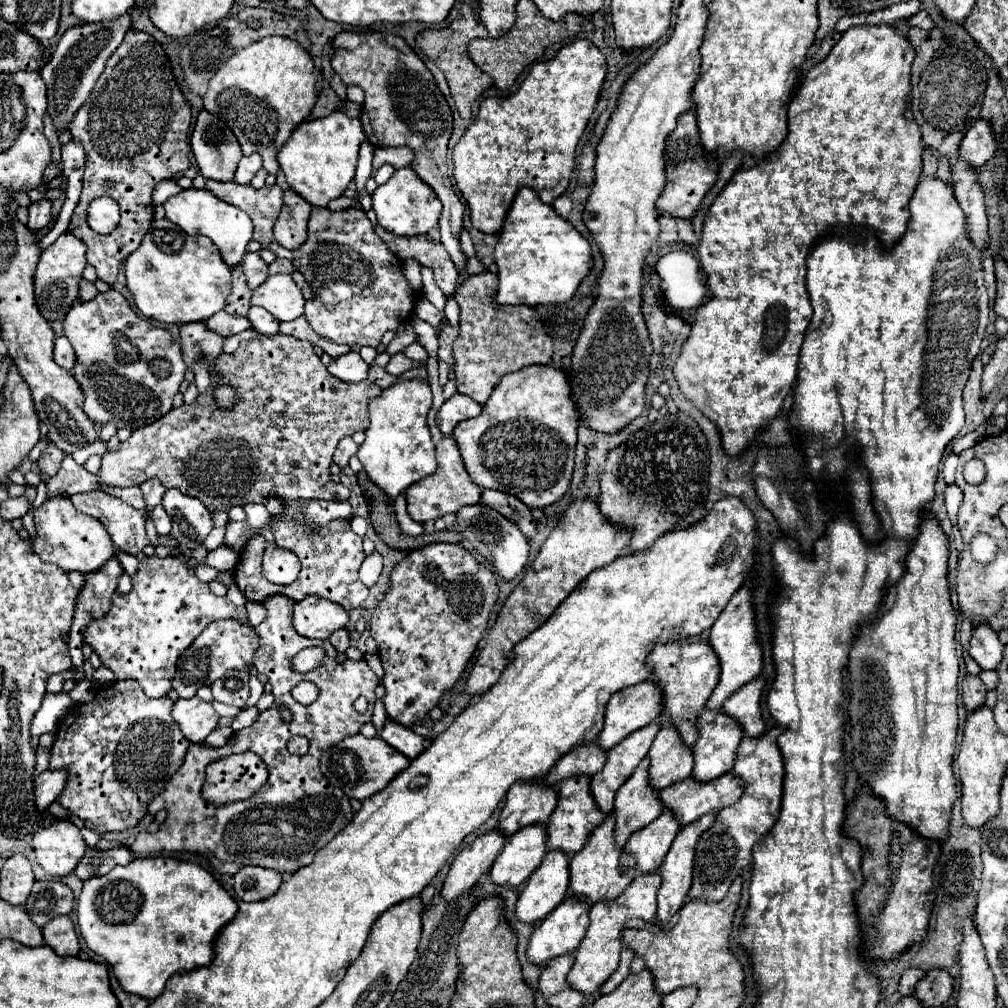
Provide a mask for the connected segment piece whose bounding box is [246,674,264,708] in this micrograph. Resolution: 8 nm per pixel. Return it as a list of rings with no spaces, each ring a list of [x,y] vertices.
[[[252,674],[250,676],[250,698],[246,700],[246,708],[252,708],[252,706],[256,706],[256,702],[258,702],[258,698],[262,696],[262,692],[264,692],[264,684]]]

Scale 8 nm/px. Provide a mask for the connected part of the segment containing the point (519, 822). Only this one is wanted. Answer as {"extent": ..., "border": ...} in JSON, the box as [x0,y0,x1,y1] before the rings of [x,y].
{"extent":[498,780,556,836],"border":[[[532,780],[532,784],[514,784],[508,790],[498,828],[502,834],[510,836],[528,824],[548,820],[554,808],[556,790],[544,788],[544,780]]]}

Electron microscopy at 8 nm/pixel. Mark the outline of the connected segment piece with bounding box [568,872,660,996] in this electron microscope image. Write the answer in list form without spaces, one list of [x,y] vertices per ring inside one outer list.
[[[648,872],[648,876],[636,876],[632,884],[616,898],[616,900],[600,900],[590,910],[590,928],[576,950],[576,962],[568,974],[568,984],[582,992],[584,996],[598,996],[600,986],[608,980],[608,976],[618,968],[620,962],[620,936],[624,930],[624,922],[630,918],[652,920],[656,918],[656,892],[660,888],[660,874]]]

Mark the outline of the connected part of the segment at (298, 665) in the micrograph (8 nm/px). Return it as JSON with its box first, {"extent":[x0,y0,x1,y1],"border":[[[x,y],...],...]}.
{"extent":[292,648,324,672],"border":[[[304,648],[292,658],[292,670],[294,672],[310,672],[324,660],[324,650],[322,648]]]}

